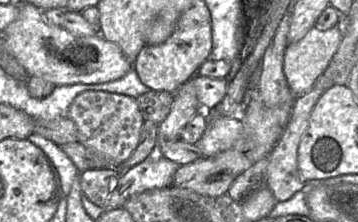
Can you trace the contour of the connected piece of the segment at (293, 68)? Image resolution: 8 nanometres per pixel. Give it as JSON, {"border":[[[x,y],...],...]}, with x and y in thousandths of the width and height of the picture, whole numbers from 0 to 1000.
{"border":[[[877,117],[844,176],[799,212],[793,333],[821,432],[872,396],[922,288],[953,176],[941,117],[905,140]]]}

